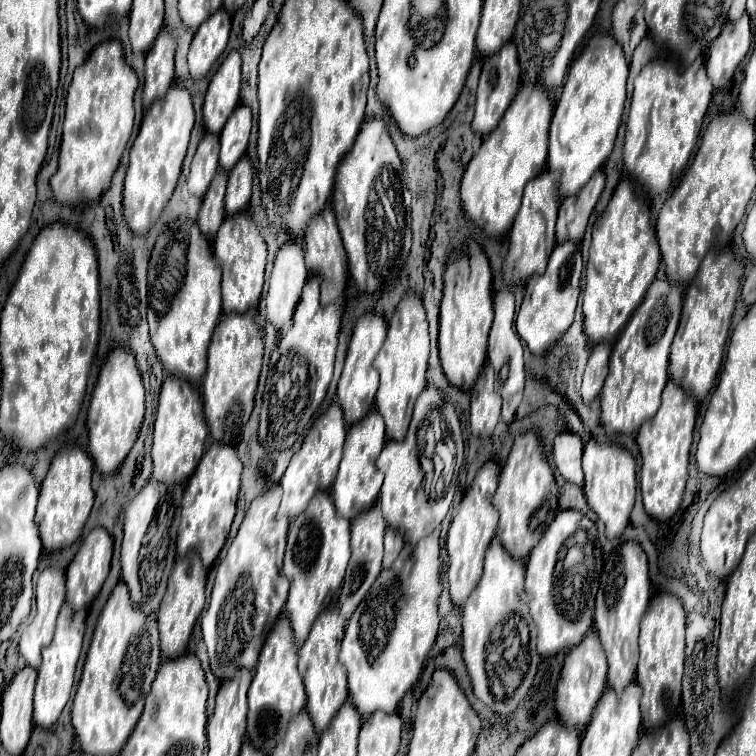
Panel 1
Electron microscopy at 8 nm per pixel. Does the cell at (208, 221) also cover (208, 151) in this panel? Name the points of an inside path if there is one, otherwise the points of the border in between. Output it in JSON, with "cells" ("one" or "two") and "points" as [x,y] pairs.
{"cells":"two","points":[[200,201],[204,198],[204,195],[207,193],[210,183],[214,180],[216,171],[220,169]]}

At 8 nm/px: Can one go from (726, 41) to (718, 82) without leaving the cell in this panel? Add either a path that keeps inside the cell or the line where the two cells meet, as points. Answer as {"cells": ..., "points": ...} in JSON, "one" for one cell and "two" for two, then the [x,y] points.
{"cells":"one","points":[[719,65]]}

